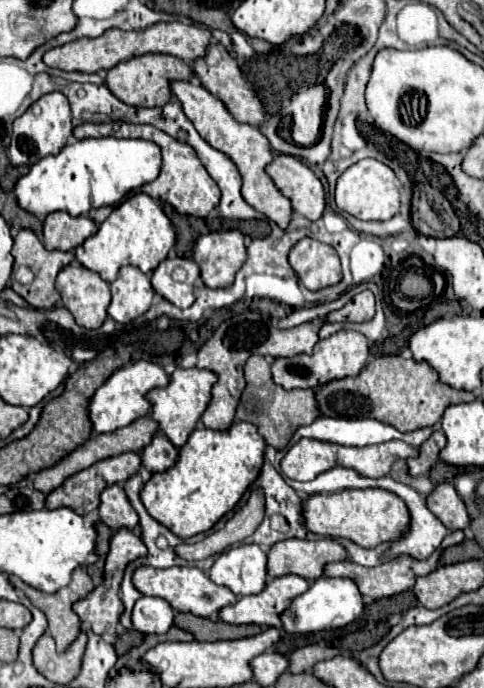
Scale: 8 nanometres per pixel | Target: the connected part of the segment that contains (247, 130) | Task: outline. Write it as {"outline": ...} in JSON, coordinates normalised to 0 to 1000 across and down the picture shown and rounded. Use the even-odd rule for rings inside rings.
{"outline":[[[355,119],[355,134],[360,134],[360,140],[372,142],[380,166],[393,172],[393,177],[401,180],[409,195],[434,212],[442,212],[446,218],[459,218],[467,227],[475,227],[483,233],[483,238],[492,241],[492,247],[500,253],[500,262],[504,262],[500,265],[500,288],[521,302],[529,302],[533,308],[554,314],[562,323],[570,323],[583,334],[591,334],[595,326],[599,326],[599,314],[603,314],[603,297],[566,270],[562,259],[545,247],[566,230],[554,201],[533,186],[525,186],[517,180],[496,180],[492,174],[483,174],[483,169],[471,163],[463,148],[455,142],[446,142],[442,137],[434,137],[417,122],[405,122],[405,119]]]}

